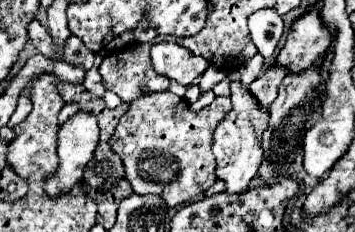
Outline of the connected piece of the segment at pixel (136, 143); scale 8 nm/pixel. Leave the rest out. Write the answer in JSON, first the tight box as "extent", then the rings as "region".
{"extent":[109,91,231,207],"region":[[[171,91],[143,95],[131,101],[109,145],[121,157],[133,191],[139,195],[161,195],[169,207],[199,199],[217,179],[215,157],[211,153],[213,131],[225,119],[227,111],[231,111],[229,97],[215,97],[209,107],[197,113],[189,111],[187,101]]]}

